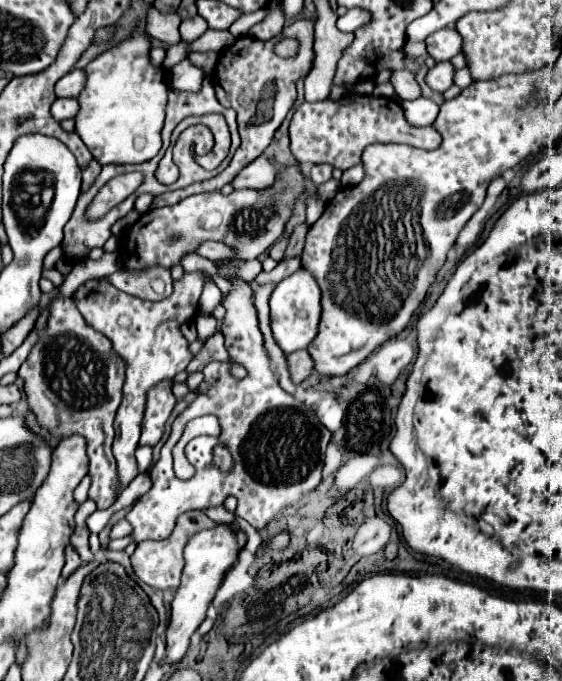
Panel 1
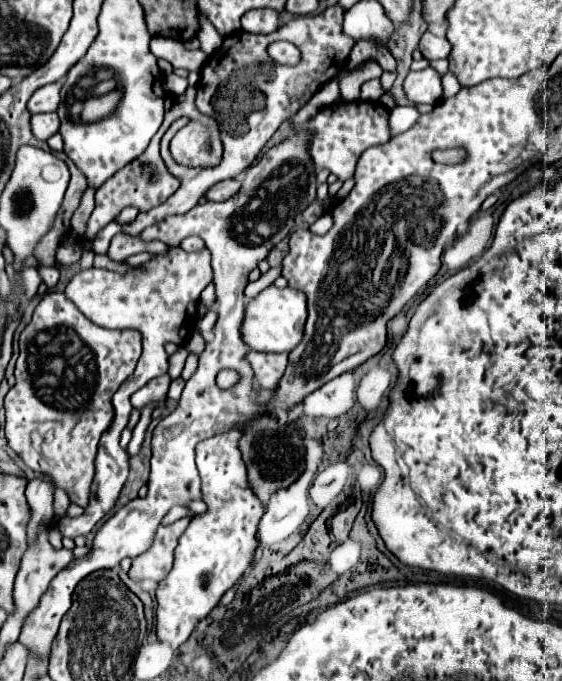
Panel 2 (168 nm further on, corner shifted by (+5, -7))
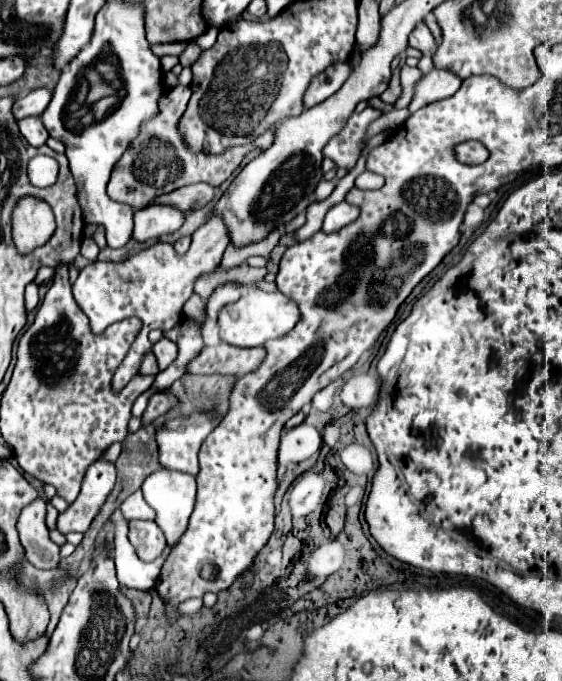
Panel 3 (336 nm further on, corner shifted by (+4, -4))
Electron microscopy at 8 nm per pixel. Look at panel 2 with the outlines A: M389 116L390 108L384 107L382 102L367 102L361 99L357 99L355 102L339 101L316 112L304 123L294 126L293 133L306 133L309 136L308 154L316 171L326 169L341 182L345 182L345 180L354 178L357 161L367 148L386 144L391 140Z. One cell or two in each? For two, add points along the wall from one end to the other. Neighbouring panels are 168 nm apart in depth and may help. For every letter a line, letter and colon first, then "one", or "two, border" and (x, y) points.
A: one

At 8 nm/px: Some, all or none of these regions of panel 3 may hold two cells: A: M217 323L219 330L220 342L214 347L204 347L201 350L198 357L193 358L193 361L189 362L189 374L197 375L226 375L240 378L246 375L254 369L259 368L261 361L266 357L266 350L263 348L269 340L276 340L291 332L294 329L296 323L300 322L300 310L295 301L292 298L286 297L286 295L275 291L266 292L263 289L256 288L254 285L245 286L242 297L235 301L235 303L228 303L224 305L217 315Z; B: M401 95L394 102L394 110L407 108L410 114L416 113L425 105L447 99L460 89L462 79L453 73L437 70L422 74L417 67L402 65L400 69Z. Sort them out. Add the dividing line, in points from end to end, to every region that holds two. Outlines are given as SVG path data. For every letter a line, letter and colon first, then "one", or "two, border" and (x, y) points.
A: two, border (220, 341), (236, 346), (262, 347)
B: two, border (422, 74), (414, 84), (413, 95), (407, 107)

